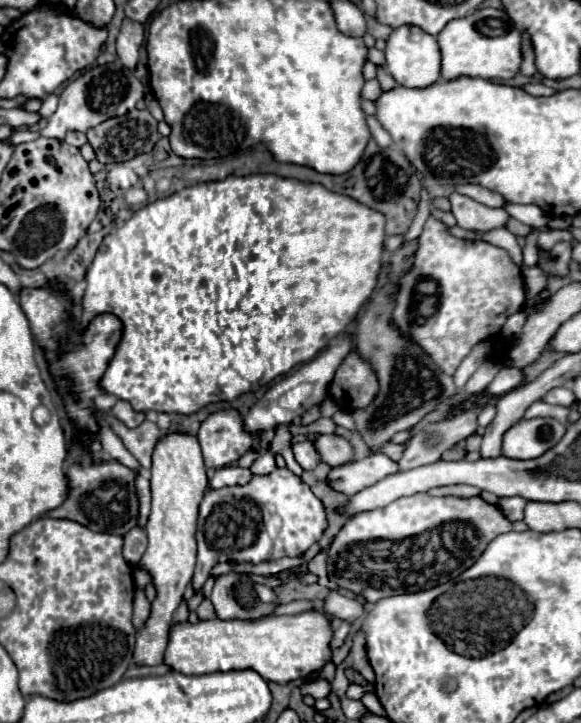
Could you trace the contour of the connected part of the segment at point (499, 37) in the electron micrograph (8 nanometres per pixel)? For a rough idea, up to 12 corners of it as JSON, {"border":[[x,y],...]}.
{"border":[[481,8],[439,34],[441,78],[509,80],[521,34]]}

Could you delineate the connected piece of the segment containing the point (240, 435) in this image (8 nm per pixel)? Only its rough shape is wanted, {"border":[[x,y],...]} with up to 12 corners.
{"border":[[239,410],[201,422],[197,440],[207,468],[237,464],[261,450],[261,432],[243,428]]}

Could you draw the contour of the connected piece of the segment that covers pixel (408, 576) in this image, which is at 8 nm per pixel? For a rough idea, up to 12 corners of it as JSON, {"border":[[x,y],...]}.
{"border":[[479,496],[347,520],[327,576],[373,604],[455,580],[511,530]]}

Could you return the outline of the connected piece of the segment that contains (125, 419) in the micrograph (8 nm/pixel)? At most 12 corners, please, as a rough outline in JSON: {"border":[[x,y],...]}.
{"border":[[125,400],[111,408],[125,426],[135,428],[145,412],[135,412]]}

